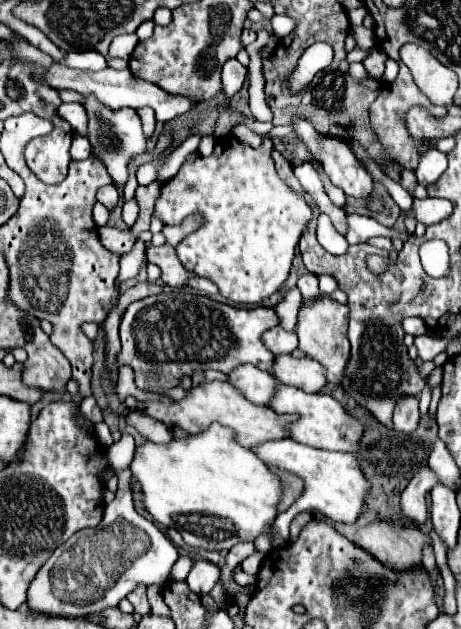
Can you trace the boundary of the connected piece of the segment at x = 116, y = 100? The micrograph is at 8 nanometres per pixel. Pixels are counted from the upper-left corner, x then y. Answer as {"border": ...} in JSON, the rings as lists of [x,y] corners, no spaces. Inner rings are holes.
{"border":[[[53,63],[51,67],[45,69],[43,79],[45,79],[53,89],[75,89],[75,91],[79,91],[81,95],[93,93],[101,103],[105,103],[105,105],[111,107],[111,109],[121,109],[121,107],[125,107],[125,105],[127,105],[127,107],[153,107],[155,119],[161,121],[161,123],[179,117],[179,115],[183,113],[181,107],[193,107],[193,101],[189,101],[189,99],[185,99],[185,97],[179,97],[179,95],[165,93],[161,87],[157,87],[157,85],[153,85],[153,83],[147,83],[147,81],[135,77],[129,69],[117,71],[117,69],[105,67],[105,69],[101,69],[101,71],[79,71],[79,69],[69,69],[69,67],[63,67],[63,65],[59,65],[59,63]]]}

